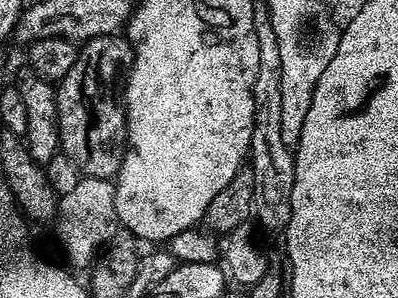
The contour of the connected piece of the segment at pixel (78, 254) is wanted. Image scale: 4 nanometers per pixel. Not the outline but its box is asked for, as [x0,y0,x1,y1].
[54,177,118,268]

